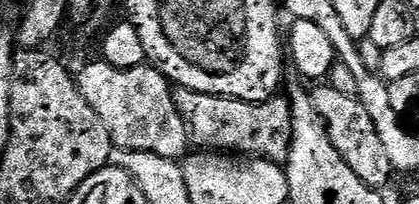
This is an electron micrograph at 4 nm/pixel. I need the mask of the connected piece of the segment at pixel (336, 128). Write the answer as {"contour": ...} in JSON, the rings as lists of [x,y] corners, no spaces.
{"contour":[[[320,84],[314,90],[314,101],[318,112],[324,118],[328,126],[328,134],[332,138],[334,148],[350,164],[350,168],[355,172],[366,185],[373,188],[384,188],[384,185],[394,177],[389,155],[385,145],[382,144],[381,137],[374,126],[374,121],[370,118],[366,108],[360,103],[358,97],[346,92],[338,92],[329,84]]]}

